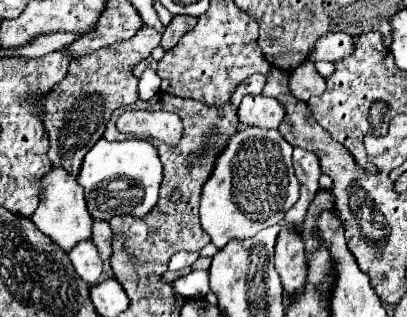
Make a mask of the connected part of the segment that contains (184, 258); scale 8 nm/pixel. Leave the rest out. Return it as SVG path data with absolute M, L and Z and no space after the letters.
M178 251L178 253L172 255L172 259L170 259L170 263L168 263L168 269L170 269L170 271L180 271L180 269L184 269L184 267L190 267L198 257L200 257L198 253Z

